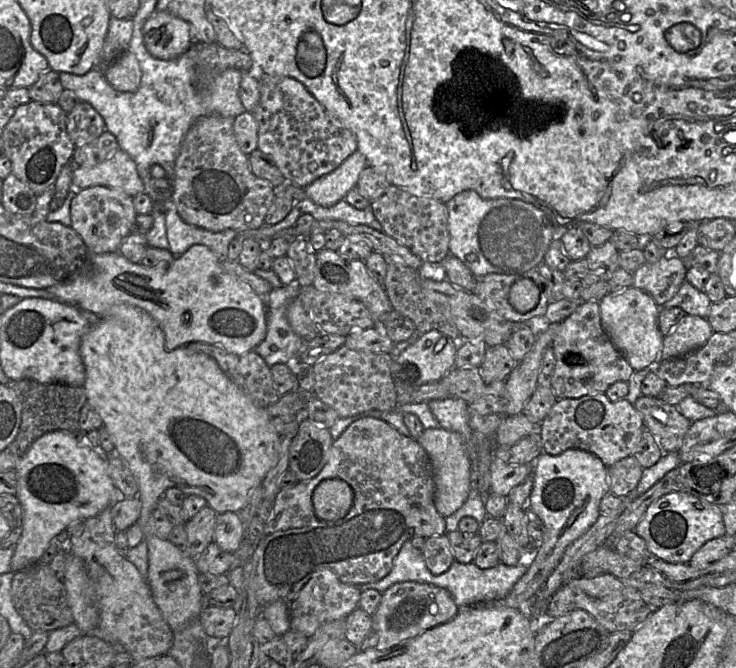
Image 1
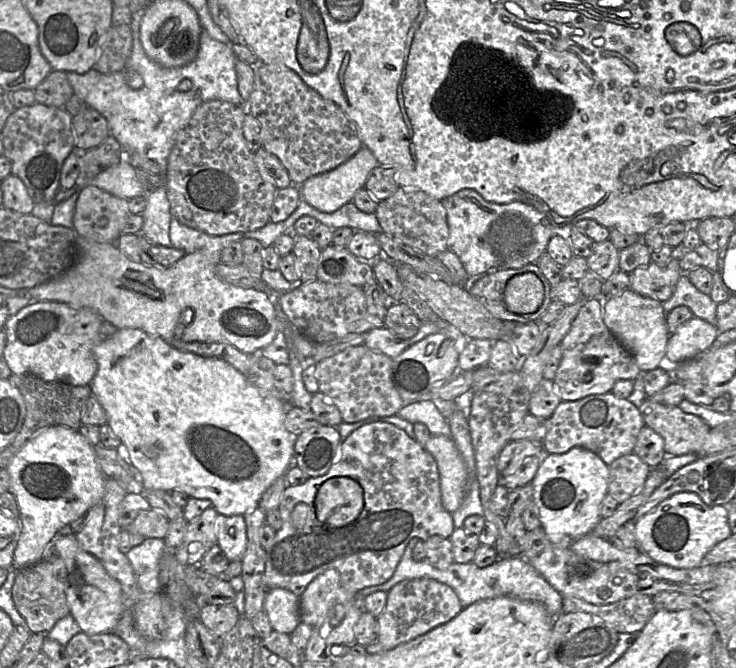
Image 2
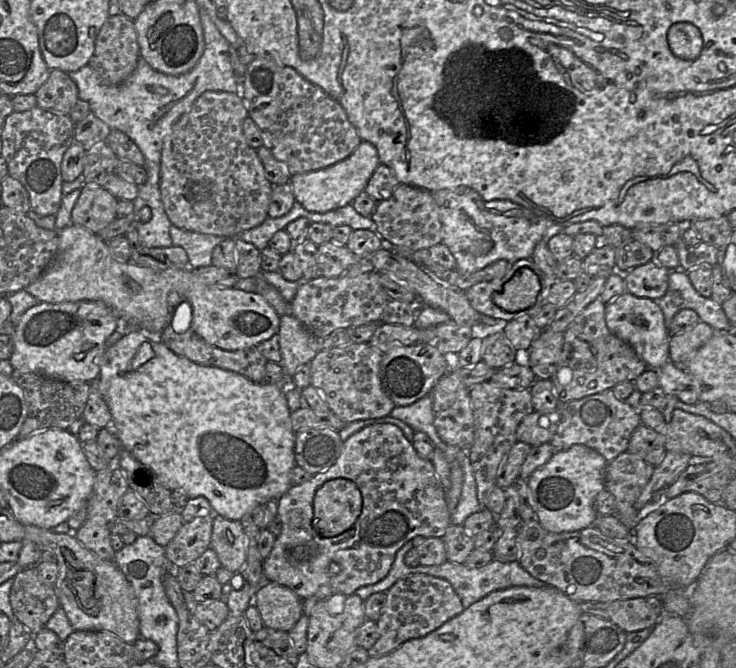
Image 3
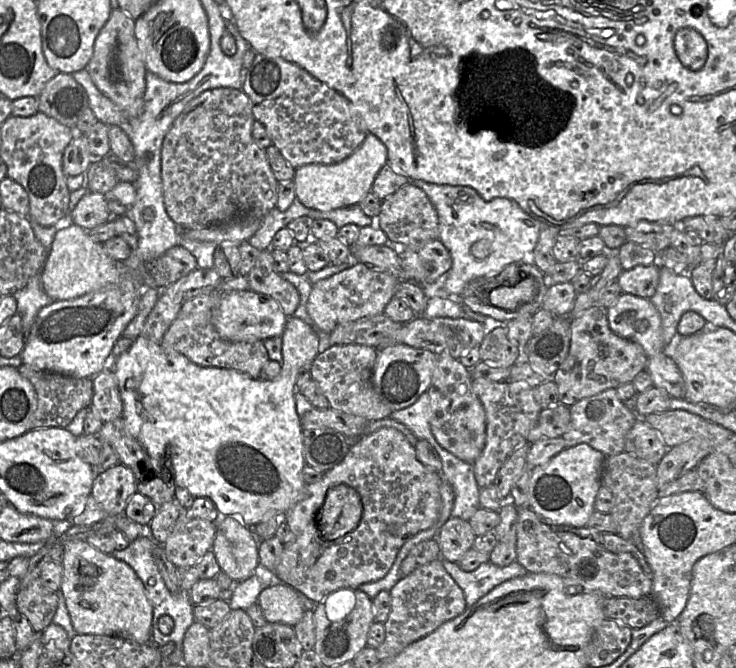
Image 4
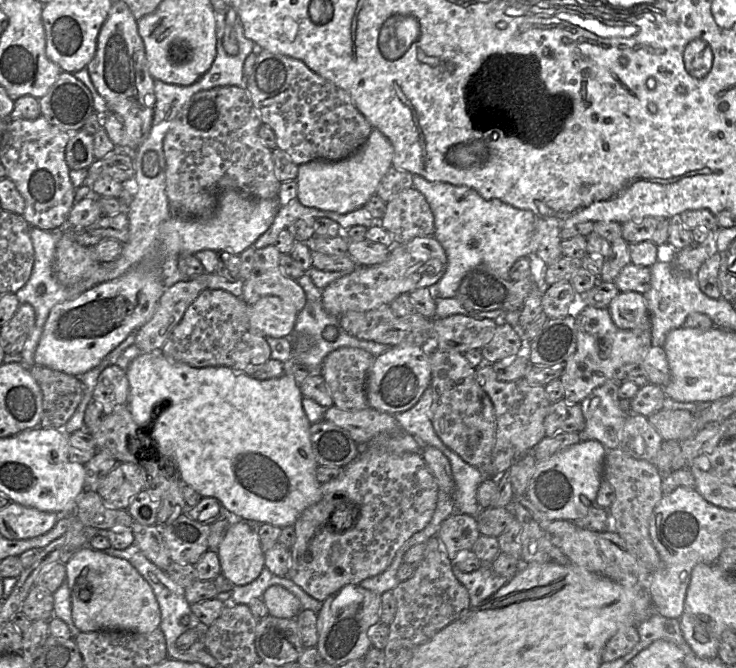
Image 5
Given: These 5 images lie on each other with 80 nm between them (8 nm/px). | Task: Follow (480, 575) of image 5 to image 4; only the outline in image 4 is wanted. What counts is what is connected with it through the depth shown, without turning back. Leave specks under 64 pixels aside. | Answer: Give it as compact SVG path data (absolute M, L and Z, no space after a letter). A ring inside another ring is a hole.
M445 559L442 562L445 570L462 589L467 607L471 607L496 586L528 573L516 560L504 567L488 561L470 572L462 570L456 562Z

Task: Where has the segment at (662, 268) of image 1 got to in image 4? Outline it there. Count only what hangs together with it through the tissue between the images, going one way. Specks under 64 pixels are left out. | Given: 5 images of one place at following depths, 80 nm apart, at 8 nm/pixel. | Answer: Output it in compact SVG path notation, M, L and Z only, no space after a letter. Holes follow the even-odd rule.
M659 262L649 266L637 265L632 269L623 270L618 276L622 293L650 299L656 292L660 279Z

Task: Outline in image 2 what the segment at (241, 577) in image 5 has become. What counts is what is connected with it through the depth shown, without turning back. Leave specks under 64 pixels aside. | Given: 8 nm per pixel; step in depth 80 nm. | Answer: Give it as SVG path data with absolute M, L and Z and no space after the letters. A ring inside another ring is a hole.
M218 514L216 519L217 544L227 559L241 560L247 544L246 525L243 515L225 516Z

